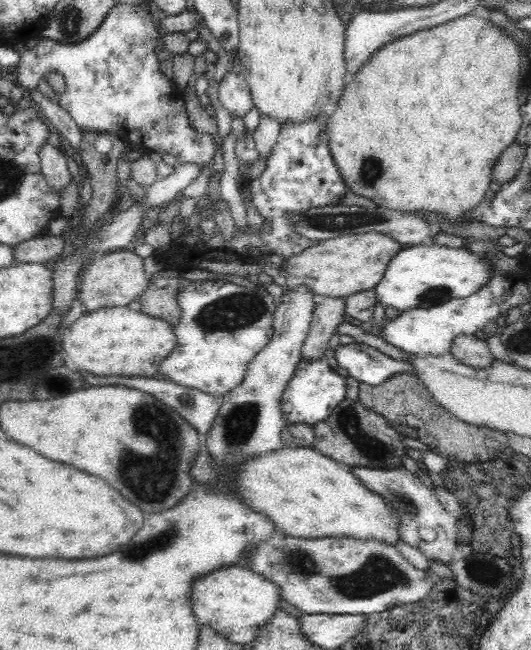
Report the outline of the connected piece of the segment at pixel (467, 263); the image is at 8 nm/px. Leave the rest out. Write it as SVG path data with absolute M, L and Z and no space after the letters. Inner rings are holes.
M433 244L402 248L392 256L380 282L372 288L376 305L406 312L413 308L432 308L451 298L466 298L488 282L488 263L479 255L463 248L448 248Z

